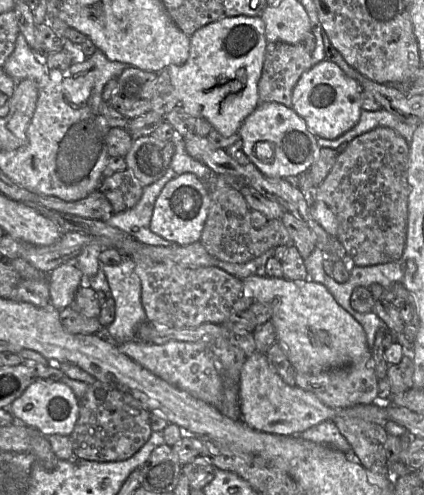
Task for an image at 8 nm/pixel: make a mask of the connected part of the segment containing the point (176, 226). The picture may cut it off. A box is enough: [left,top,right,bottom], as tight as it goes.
[150,173,210,246]

